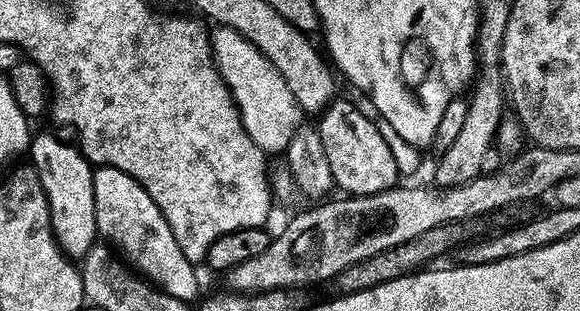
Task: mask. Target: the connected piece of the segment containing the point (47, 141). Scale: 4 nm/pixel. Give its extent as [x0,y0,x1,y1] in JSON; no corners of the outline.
[30,133,97,260]

